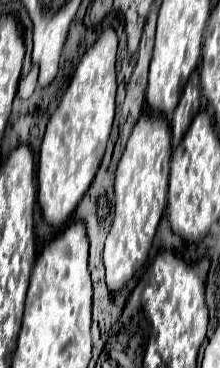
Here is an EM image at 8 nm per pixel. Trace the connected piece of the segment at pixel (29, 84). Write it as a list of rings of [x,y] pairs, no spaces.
[[[33,66],[31,72],[25,78],[21,78],[21,82],[19,82],[19,96],[21,98],[29,98],[33,94],[35,86],[37,86],[37,66]]]

